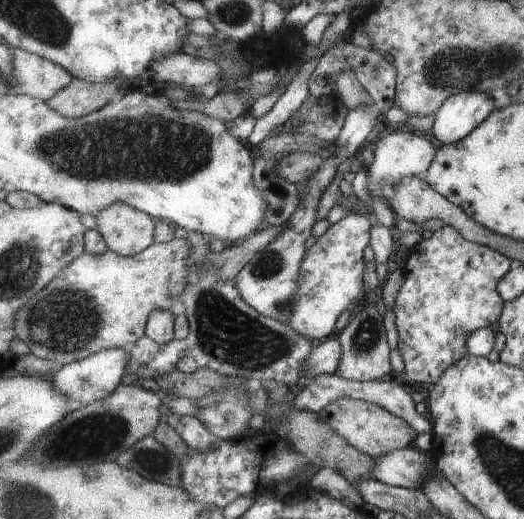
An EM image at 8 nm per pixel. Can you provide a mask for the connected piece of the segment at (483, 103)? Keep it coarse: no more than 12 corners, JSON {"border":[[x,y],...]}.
{"border":[[486,92],[454,93],[430,130],[442,146],[469,137],[497,106]]}

